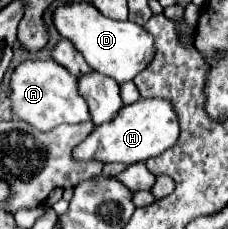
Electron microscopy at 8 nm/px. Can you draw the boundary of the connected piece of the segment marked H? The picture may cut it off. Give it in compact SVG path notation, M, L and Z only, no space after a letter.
M141 98L135 104L121 108L121 112L117 114L117 120L113 120L113 124L95 126L93 134L73 150L73 158L79 158L79 160L95 158L95 160L103 160L107 164L123 162L129 166L129 164L145 162L147 158L163 154L177 142L177 138L179 138L179 120L177 120L171 100Z

